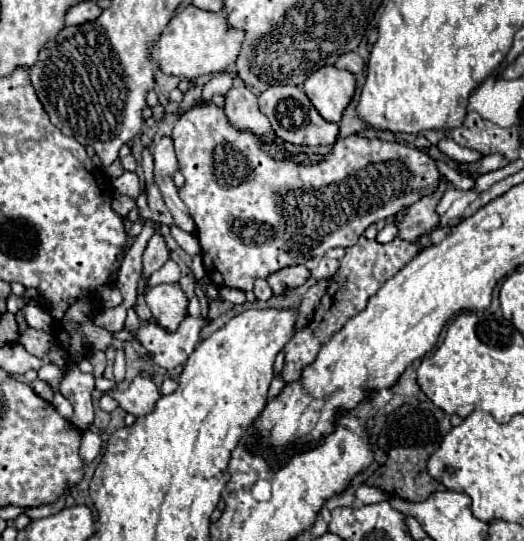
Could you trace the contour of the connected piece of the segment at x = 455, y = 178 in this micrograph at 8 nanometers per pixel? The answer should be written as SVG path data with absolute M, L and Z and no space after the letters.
M436 160L439 172L444 176L451 185L460 191L467 191L474 187L475 181L473 178L463 176L456 170L448 166L445 162Z

